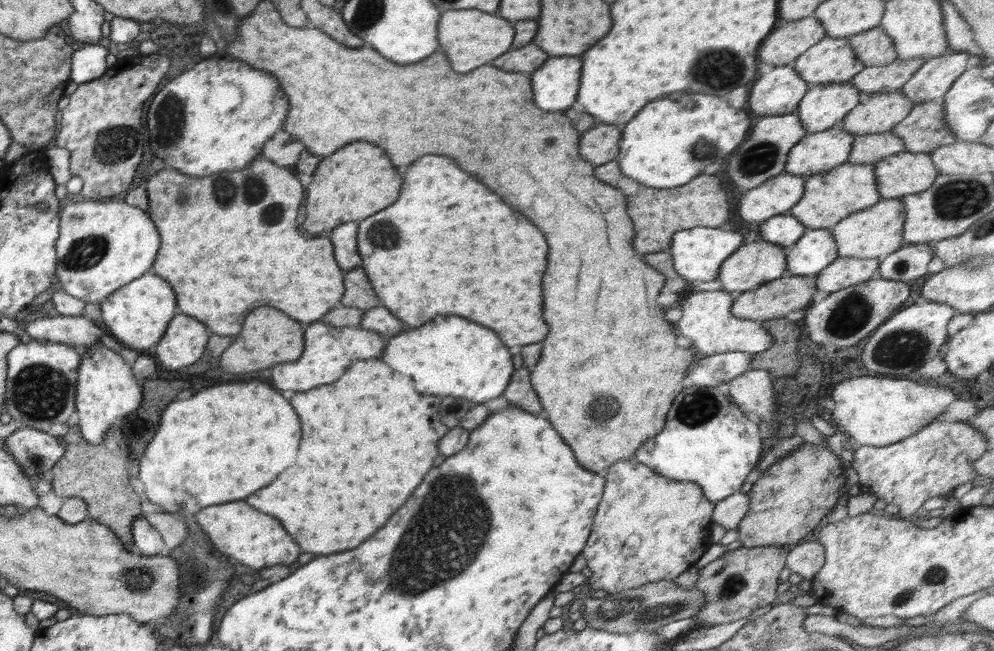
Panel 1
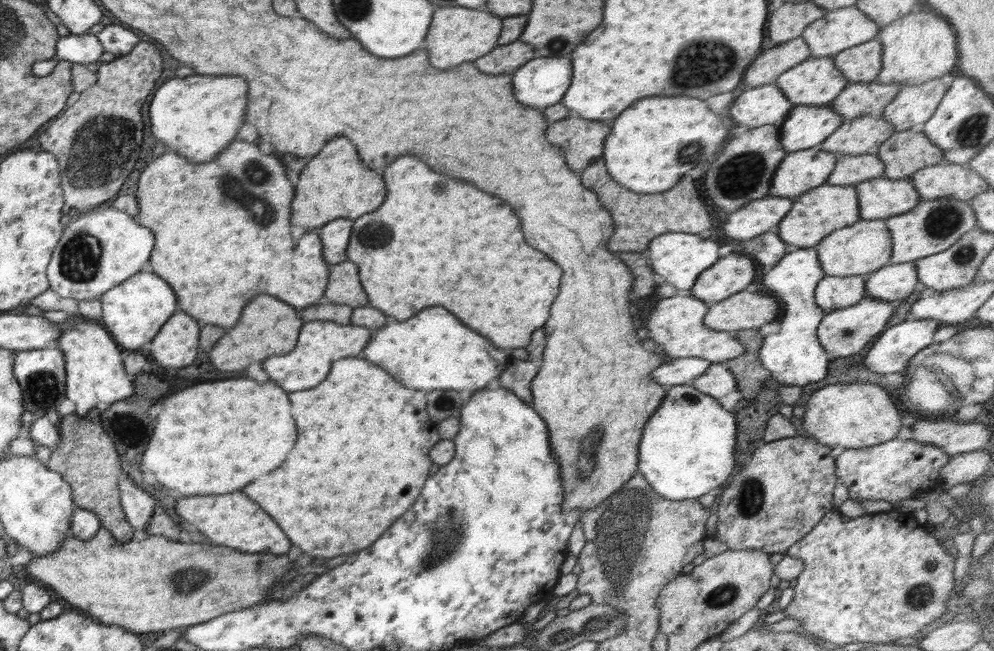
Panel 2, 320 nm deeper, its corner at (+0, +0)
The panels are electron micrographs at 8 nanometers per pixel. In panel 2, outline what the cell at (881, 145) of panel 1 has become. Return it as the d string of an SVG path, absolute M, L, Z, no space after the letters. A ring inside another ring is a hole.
M876 151L868 154L839 155L832 174L827 178L827 183L856 185L866 179L883 176L884 163L876 155Z

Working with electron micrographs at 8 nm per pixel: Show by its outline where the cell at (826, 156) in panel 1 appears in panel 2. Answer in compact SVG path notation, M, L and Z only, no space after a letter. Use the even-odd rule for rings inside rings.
M817 147L787 153L774 173L769 194L795 199L827 182L839 155Z

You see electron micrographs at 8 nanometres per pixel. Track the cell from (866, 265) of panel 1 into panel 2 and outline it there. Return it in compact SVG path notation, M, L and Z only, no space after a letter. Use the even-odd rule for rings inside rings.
M867 275L825 276L815 288L816 304L828 314L838 308L846 308L865 297Z

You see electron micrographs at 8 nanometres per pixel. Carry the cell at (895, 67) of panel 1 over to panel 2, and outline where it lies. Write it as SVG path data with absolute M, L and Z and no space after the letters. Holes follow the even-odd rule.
M876 80L871 83L849 83L830 103L843 120L881 113L883 108L904 88L904 84L893 82L882 84Z

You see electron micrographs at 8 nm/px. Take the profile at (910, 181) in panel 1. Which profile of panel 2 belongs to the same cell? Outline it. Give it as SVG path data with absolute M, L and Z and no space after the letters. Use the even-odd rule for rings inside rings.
M874 177L856 184L855 189L859 218L864 220L892 218L912 210L921 201L910 177L896 180Z

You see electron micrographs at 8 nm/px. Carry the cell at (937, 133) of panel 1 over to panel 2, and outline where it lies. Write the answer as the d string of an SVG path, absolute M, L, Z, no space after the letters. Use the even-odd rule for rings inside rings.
M921 128L895 132L880 144L876 155L884 163L883 176L892 180L909 178L922 168L944 161L943 151Z

